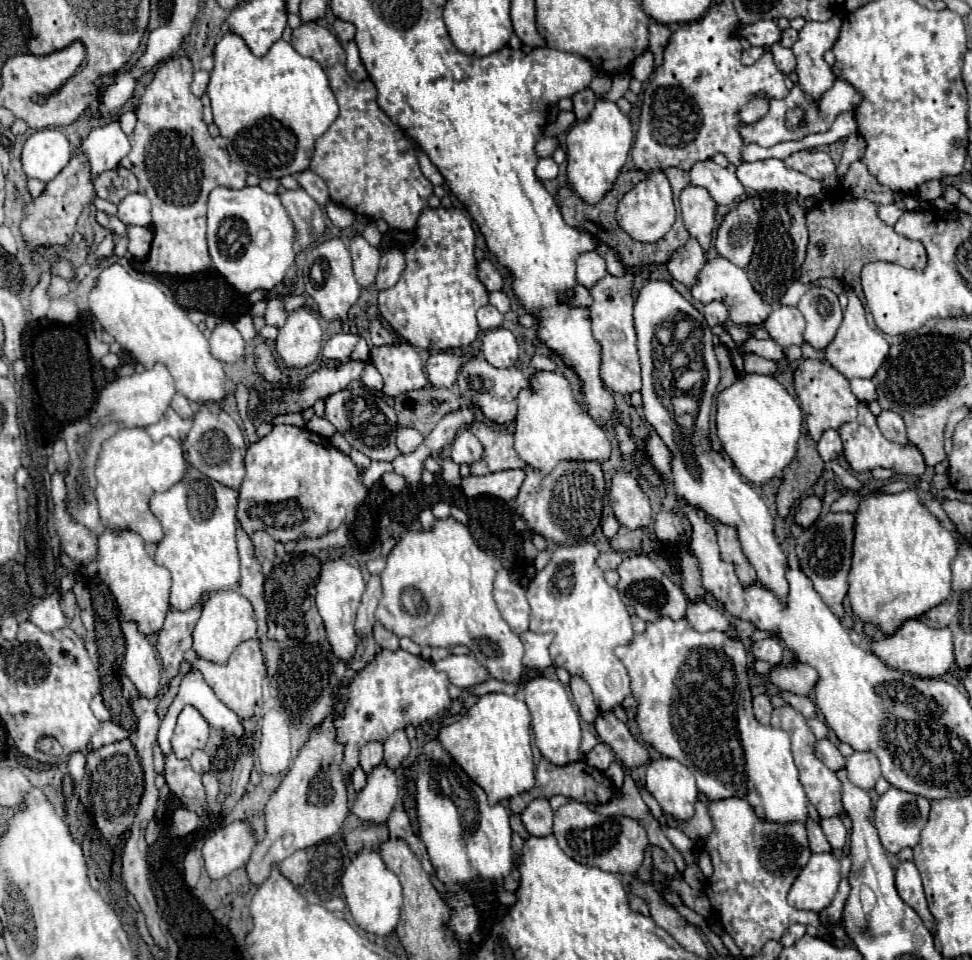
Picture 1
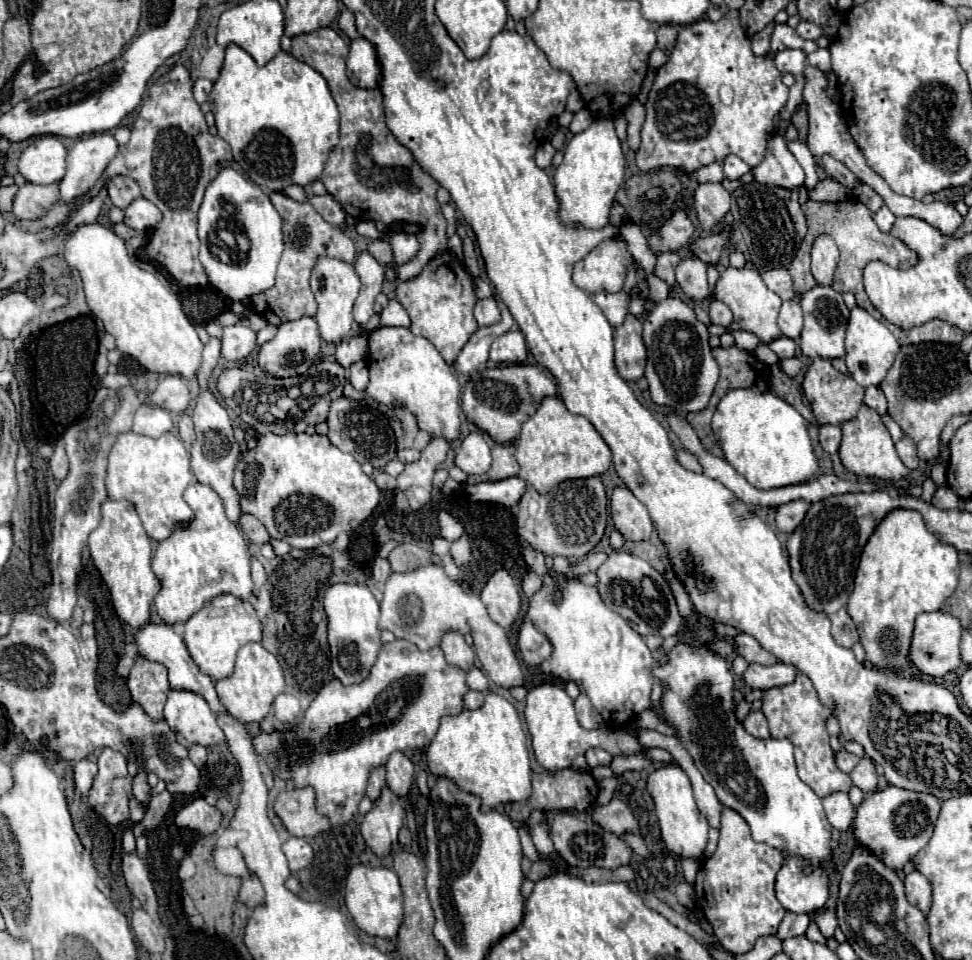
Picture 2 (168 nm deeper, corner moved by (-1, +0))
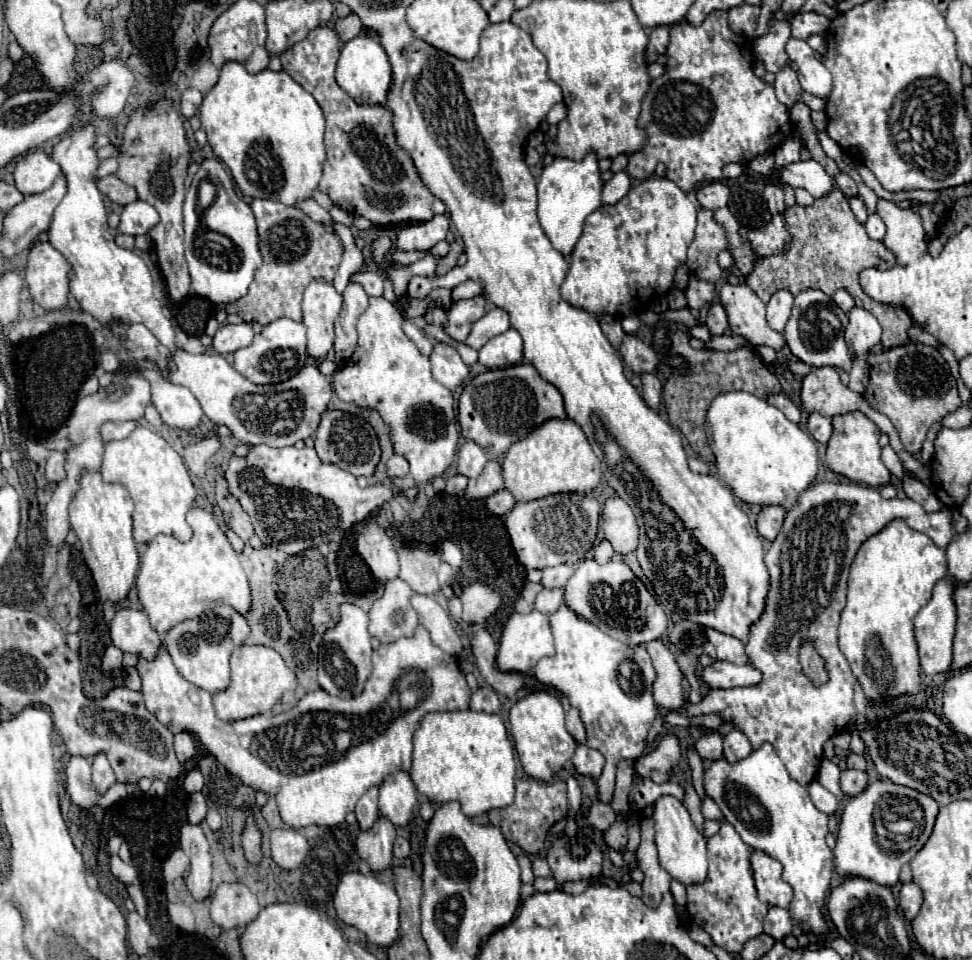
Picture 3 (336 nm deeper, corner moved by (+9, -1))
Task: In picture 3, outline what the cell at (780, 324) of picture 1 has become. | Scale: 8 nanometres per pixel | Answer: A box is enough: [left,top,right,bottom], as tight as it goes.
[766,289,794,331]

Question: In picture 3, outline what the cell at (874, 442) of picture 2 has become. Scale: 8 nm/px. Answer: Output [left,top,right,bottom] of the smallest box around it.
[824,411,890,487]

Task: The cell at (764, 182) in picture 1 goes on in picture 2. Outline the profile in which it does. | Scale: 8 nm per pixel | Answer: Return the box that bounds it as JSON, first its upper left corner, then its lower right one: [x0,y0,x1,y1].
[752,136,804,188]

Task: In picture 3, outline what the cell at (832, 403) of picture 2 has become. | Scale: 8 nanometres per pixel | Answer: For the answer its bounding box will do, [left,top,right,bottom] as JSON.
[800,367,930,485]

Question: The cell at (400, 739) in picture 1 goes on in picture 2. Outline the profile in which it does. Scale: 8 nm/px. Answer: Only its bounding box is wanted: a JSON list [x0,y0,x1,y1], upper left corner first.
[386,752,414,796]

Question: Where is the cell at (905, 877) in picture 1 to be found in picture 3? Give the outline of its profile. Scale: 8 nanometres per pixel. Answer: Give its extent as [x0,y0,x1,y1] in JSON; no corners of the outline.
[898,883,922,921]

